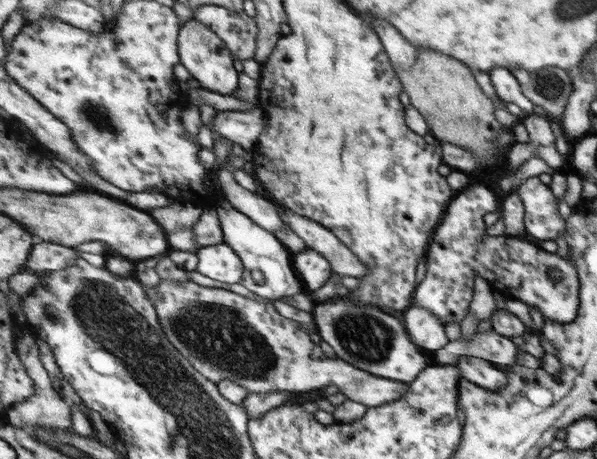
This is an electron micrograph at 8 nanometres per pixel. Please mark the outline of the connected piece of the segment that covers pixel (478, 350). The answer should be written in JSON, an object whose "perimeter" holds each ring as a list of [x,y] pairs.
{"perimeter":[[[494,328],[477,332],[472,339],[464,336],[450,341],[441,353],[435,353],[435,364],[446,366],[457,362],[461,356],[473,356],[494,363],[501,371],[507,367],[517,366],[517,345],[510,338],[497,333]]]}

